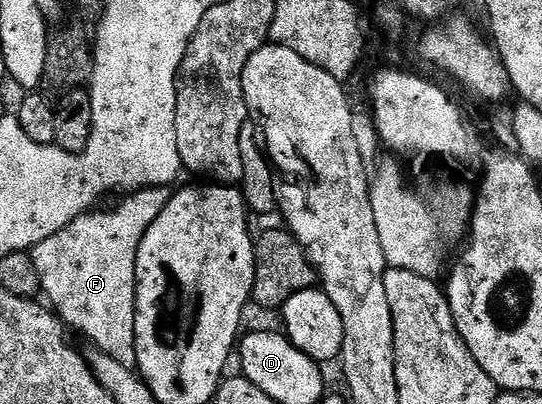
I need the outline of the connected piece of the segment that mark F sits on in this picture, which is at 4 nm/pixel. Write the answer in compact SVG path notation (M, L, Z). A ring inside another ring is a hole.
M144 188L140 192L131 192L123 199L126 201L123 204L116 205L111 212L91 210L86 215L76 218L68 226L64 226L64 230L52 234L52 238L44 238L44 242L40 242L32 249L36 270L40 270L42 292L44 296L47 296L45 299L52 305L53 311L57 313L62 323L69 326L73 331L75 328L76 331L83 332L88 339L96 343L93 345L96 345L101 351L107 352L109 356L116 358L121 364L136 365L136 254L138 253L138 247L148 230L148 226L152 226L152 222L156 222L160 210L164 210L164 206L170 201L170 198L171 193L166 188Z

